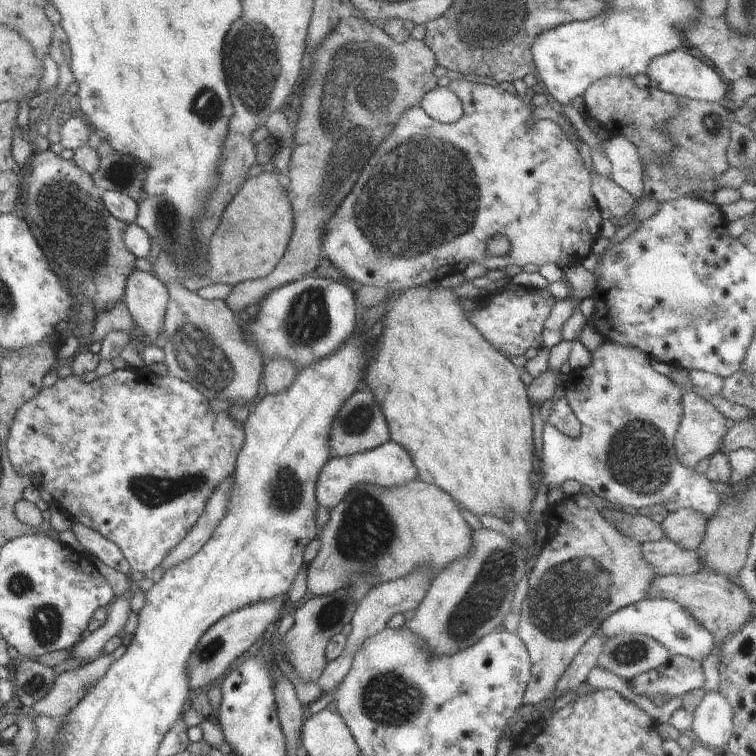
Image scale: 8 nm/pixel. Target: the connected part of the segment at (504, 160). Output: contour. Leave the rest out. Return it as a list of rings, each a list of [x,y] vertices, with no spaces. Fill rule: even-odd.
[[[453,80],[450,89],[455,92],[464,107],[464,116],[452,124],[443,124],[434,118],[430,118],[420,105],[410,106],[408,110],[402,112],[398,118],[392,134],[384,138],[383,142],[377,147],[376,166],[368,168],[364,176],[358,178],[353,190],[344,198],[340,204],[338,212],[328,220],[325,236],[322,242],[322,252],[328,258],[338,272],[346,280],[354,280],[364,286],[374,286],[379,288],[390,288],[391,291],[400,292],[417,287],[422,284],[425,286],[429,281],[441,280],[449,275],[464,273],[465,269],[472,263],[480,263],[488,270],[498,270],[498,268],[508,268],[508,266],[521,266],[534,264],[542,267],[546,264],[554,264],[559,268],[569,268],[576,263],[582,263],[590,254],[593,245],[601,235],[601,210],[596,203],[596,198],[591,192],[591,174],[586,169],[584,160],[574,144],[571,137],[565,135],[560,126],[552,120],[542,120],[537,117],[535,110],[526,105],[521,96],[514,96],[499,86],[486,86],[477,82],[466,82],[464,80]],[[496,235],[506,237],[510,243],[510,250],[506,256],[488,256],[487,242]]]

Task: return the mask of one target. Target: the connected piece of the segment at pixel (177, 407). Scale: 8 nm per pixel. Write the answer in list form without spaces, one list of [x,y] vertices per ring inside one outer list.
[[[126,368],[109,376],[98,377],[90,383],[82,382],[73,375],[58,379],[54,386],[44,388],[43,393],[32,398],[15,415],[11,424],[10,437],[6,442],[6,452],[12,467],[19,473],[30,476],[36,489],[45,488],[46,492],[52,495],[53,501],[57,501],[64,512],[71,516],[70,519],[73,522],[80,522],[98,532],[103,538],[114,542],[122,550],[132,570],[150,576],[157,567],[160,567],[164,556],[172,548],[176,548],[176,544],[196,525],[213,491],[231,477],[238,454],[244,444],[244,423],[235,420],[228,410],[214,412],[209,402],[210,399],[191,383],[169,375],[156,376],[154,372],[147,369],[139,371]]]

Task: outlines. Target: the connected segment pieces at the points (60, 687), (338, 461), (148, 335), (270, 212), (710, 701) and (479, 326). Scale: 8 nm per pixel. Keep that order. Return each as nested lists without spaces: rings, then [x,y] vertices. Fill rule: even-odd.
[[[103,655],[90,664],[62,672],[56,676],[50,692],[30,707],[36,714],[46,715],[47,718],[62,718],[68,715],[114,662],[112,655]]]
[[[391,440],[373,450],[366,450],[366,452],[352,454],[352,456],[336,456],[328,460],[328,464],[324,466],[324,470],[320,472],[320,478],[316,482],[316,500],[320,502],[321,506],[332,510],[356,486],[369,484],[394,488],[394,486],[408,484],[417,478],[418,472],[408,452]]]
[[[136,270],[127,284],[125,303],[136,326],[144,332],[144,339],[155,340],[163,330],[163,322],[168,304],[168,288],[155,275]]]
[[[270,166],[258,176],[246,179],[244,186],[238,190],[238,194],[224,210],[219,226],[214,230],[207,245],[209,265],[207,276],[213,283],[234,287],[242,282],[260,280],[271,274],[280,263],[293,234],[294,210],[292,210],[292,202],[288,200],[288,190],[279,183],[278,175],[279,171]]]
[[[719,689],[706,692],[696,708],[692,731],[696,741],[716,751],[725,749],[735,720],[735,708]]]
[[[508,283],[502,290],[490,293],[477,302],[473,304],[474,310],[467,314],[468,320],[500,356],[511,358],[524,355],[530,348],[542,347],[542,332],[556,302],[548,287],[533,290]]]

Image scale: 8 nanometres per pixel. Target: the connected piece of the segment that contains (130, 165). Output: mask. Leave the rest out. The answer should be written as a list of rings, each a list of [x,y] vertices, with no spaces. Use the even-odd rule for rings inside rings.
[[[104,137],[96,151],[99,155],[99,166],[94,175],[96,187],[101,192],[108,190],[122,192],[136,203],[140,202],[145,172],[142,164],[136,158],[120,154],[114,148],[110,148],[108,140]]]

